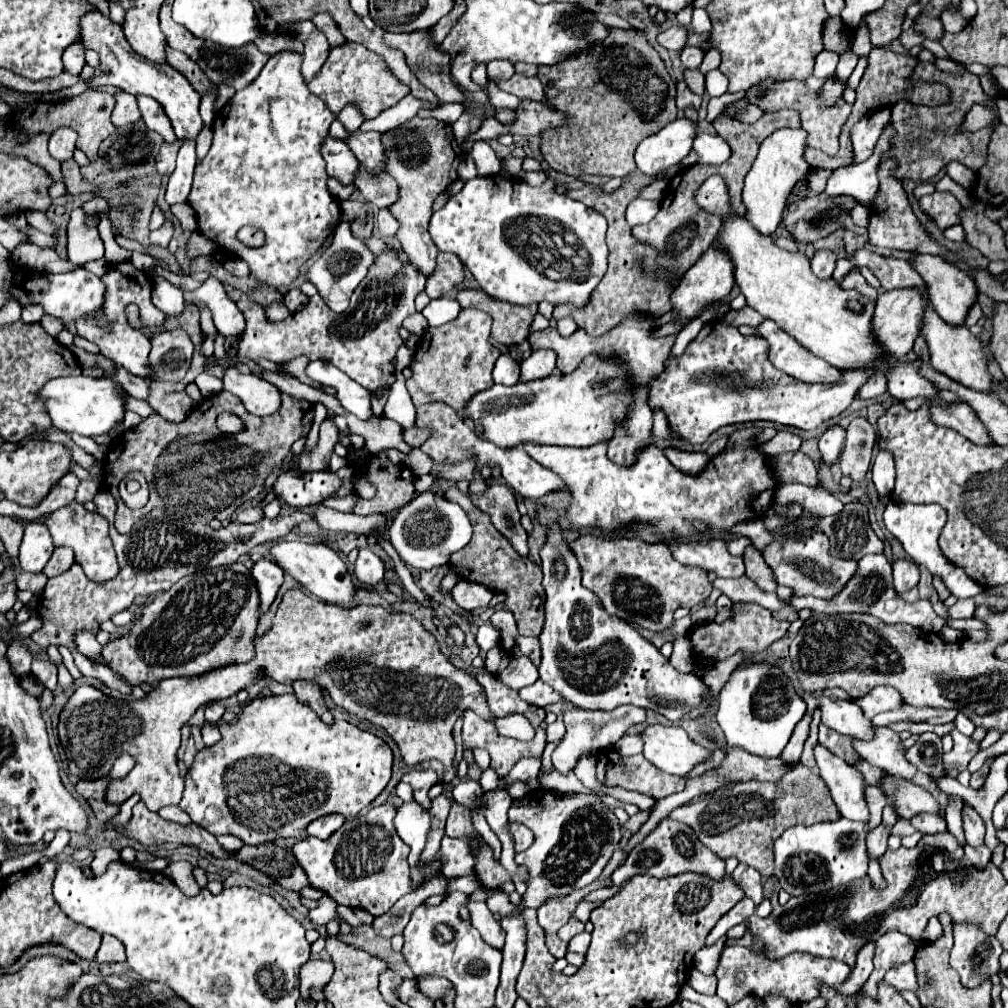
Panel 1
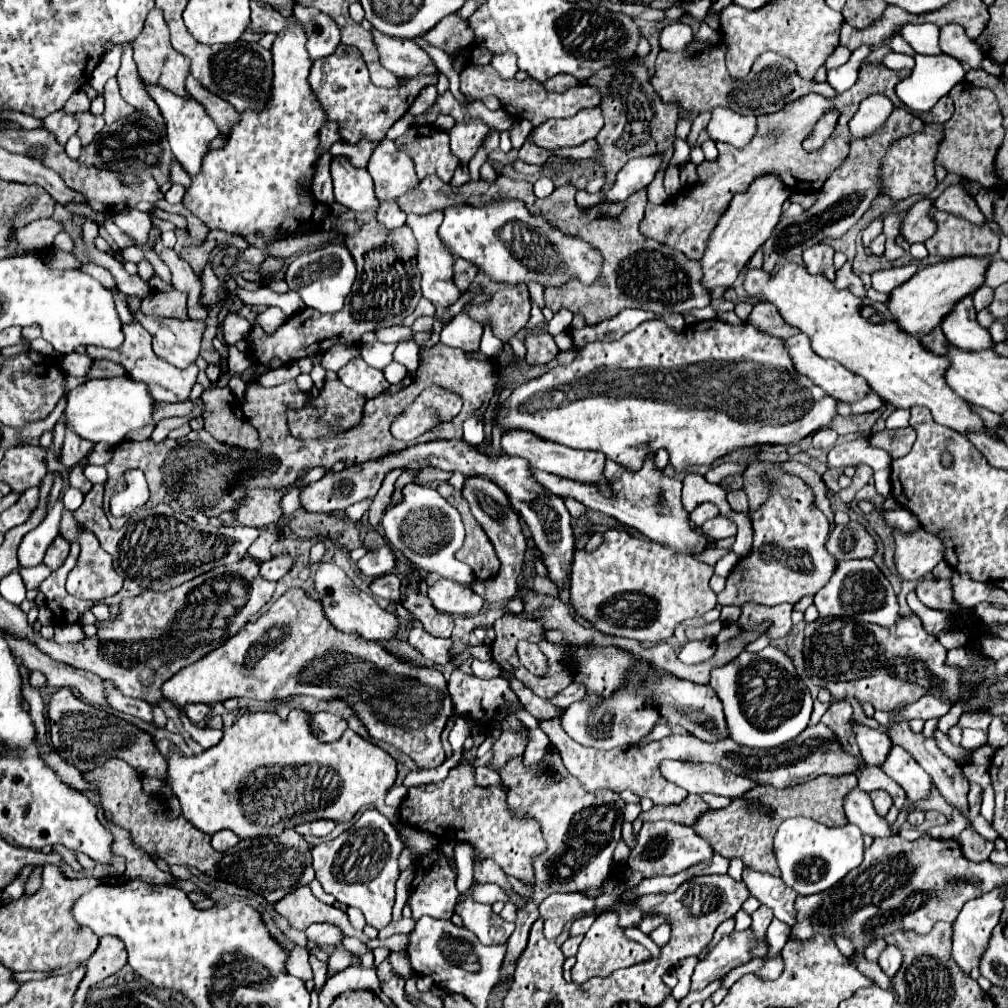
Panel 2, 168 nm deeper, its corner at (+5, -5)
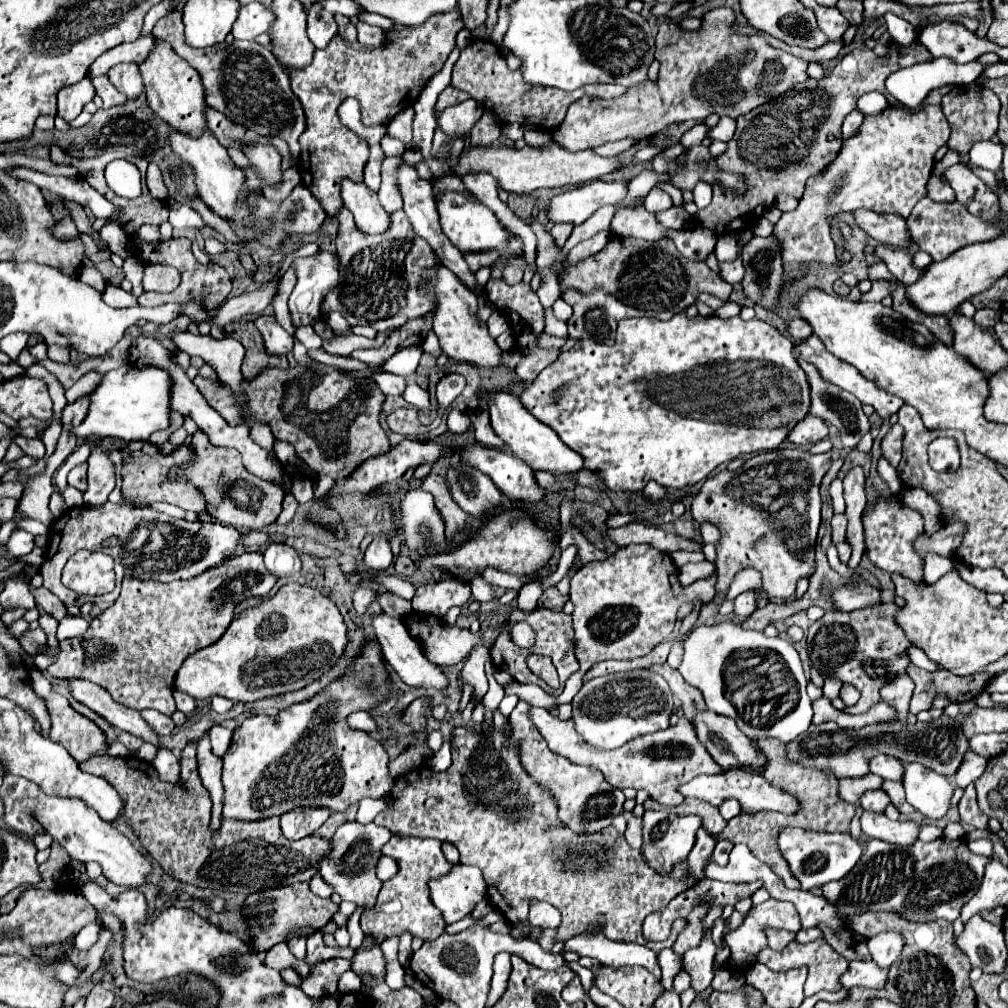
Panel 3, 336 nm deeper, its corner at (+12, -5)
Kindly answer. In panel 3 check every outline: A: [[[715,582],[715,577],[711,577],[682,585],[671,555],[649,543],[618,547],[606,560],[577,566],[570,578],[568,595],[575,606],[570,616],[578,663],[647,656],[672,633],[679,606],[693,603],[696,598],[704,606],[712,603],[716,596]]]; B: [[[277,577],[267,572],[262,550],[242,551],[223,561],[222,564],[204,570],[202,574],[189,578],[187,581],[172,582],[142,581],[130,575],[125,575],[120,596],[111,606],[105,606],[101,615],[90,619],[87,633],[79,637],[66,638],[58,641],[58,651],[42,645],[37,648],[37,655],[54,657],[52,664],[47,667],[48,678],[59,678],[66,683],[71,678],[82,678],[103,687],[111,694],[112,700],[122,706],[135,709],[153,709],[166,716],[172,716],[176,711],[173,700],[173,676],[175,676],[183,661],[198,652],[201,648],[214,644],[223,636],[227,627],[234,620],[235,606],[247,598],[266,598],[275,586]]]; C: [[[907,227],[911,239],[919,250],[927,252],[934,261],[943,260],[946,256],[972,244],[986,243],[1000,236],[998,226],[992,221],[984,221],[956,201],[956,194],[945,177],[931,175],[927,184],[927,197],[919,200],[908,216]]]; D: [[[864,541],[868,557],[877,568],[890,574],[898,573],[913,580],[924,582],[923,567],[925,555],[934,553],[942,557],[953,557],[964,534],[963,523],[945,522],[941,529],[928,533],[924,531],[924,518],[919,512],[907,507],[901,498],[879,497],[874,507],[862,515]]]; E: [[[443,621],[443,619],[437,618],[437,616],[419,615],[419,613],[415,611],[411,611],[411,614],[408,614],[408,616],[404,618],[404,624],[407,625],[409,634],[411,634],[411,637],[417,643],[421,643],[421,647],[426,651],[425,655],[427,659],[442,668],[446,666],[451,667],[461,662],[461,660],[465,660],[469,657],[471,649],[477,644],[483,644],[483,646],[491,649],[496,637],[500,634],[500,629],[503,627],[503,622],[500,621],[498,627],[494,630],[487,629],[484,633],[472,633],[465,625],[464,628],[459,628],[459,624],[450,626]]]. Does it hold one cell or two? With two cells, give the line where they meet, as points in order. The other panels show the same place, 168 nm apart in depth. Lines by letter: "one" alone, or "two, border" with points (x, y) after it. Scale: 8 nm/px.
A: one
B: one
C: two, border (927, 197), (941, 202), (955, 201)
D: two, border (923, 530), (912, 542), (913, 549), (923, 559)
E: one

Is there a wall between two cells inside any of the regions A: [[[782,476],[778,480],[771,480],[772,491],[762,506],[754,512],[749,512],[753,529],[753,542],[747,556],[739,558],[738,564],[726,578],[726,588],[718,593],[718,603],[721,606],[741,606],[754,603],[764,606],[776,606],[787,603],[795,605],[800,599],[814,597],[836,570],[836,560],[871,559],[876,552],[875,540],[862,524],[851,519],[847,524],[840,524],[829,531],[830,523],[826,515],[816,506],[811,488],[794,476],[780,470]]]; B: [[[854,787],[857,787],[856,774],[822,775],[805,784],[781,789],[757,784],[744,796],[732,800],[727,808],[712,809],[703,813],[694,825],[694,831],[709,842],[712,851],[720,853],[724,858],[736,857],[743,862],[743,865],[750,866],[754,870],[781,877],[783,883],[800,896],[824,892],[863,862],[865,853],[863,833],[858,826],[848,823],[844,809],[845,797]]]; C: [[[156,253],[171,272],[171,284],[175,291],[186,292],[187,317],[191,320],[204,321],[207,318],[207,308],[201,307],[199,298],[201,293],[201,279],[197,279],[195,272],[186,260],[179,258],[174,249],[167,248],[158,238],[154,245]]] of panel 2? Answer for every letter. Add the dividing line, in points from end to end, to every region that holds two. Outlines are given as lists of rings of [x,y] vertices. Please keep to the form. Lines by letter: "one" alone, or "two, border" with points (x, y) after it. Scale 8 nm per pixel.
A: two, border (830, 531), (824, 543), (825, 549), (837, 558)
B: two, border (848, 824), (828, 826), (805, 816), (786, 819), (772, 839), (781, 876)
C: one

